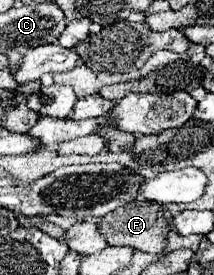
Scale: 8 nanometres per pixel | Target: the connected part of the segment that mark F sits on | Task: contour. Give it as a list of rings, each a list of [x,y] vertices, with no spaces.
[[[137,199],[133,203],[127,203],[105,217],[99,219],[99,233],[105,237],[105,241],[113,247],[133,247],[145,253],[161,253],[165,247],[165,231],[171,229],[171,219],[163,217],[163,207],[145,199]]]

